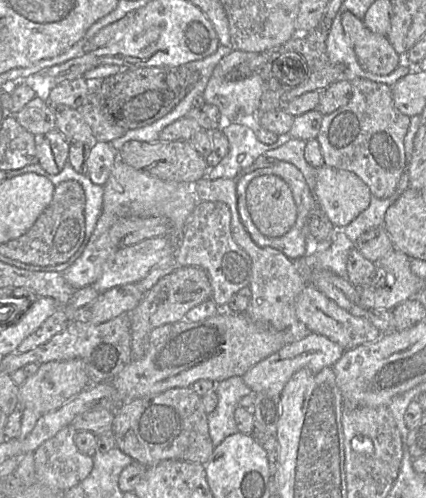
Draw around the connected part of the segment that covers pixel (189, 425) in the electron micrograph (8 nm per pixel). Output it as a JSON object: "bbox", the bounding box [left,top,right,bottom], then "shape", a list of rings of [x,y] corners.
{"bbox":[112,387,213,467],"shape":[[[191,387],[168,389],[155,396],[137,398],[119,407],[112,431],[116,447],[147,467],[165,460],[184,460],[204,464],[213,452],[208,414],[202,397]]]}

